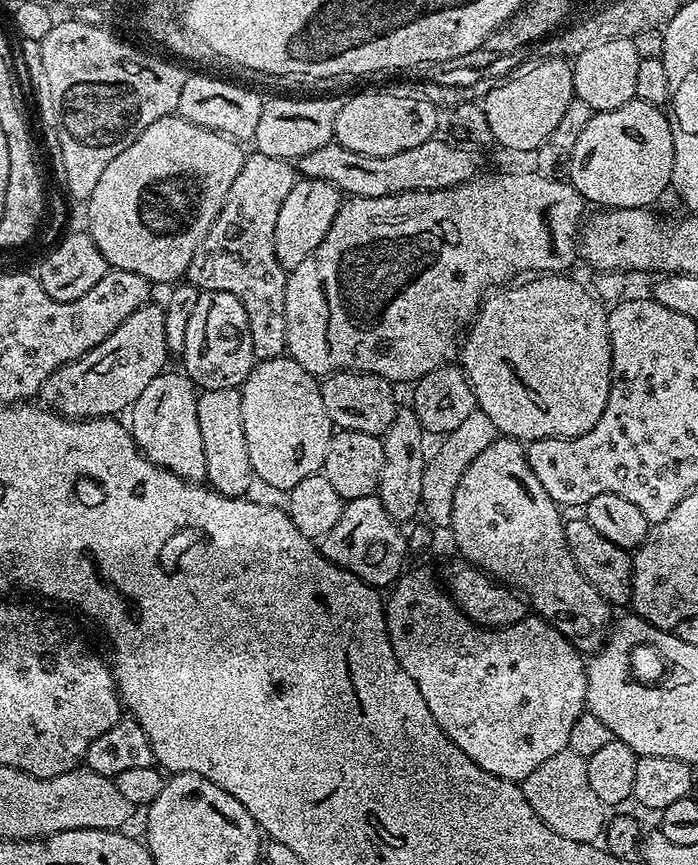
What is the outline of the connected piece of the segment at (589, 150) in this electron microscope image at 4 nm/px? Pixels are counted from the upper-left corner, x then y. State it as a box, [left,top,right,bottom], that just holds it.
[566,99,676,210]

